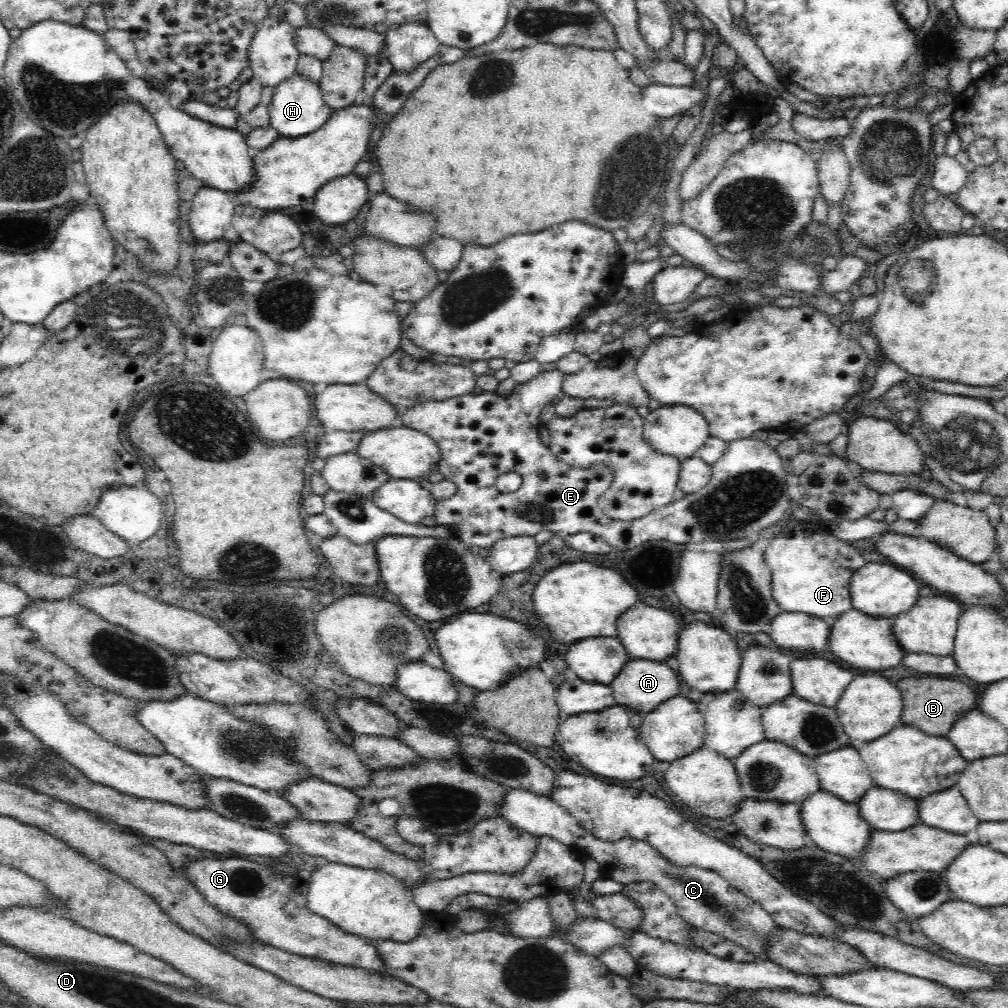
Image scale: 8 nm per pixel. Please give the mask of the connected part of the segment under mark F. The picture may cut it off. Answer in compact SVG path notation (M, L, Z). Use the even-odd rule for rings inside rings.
M790 520L787 528L790 526L791 530L789 532L779 534L769 542L770 544L763 555L771 570L773 597L780 604L782 611L802 612L833 621L837 616L852 609L848 588L850 576L862 566L866 566L866 560L862 558L856 548L847 544L847 541L830 536L826 532L826 527L820 528L814 521L796 524Z

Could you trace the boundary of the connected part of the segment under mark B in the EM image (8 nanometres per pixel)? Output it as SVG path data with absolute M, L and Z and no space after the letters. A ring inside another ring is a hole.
M904 678L898 684L898 690L902 692L904 710L902 710L902 722L910 726L918 726L926 734L942 734L946 736L956 718L960 718L966 710L974 708L976 696L972 688L968 688L962 682L956 680L938 680L938 678Z

